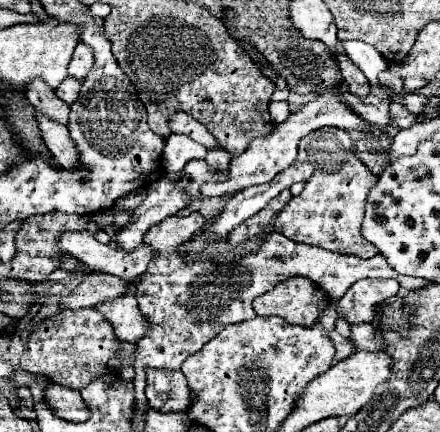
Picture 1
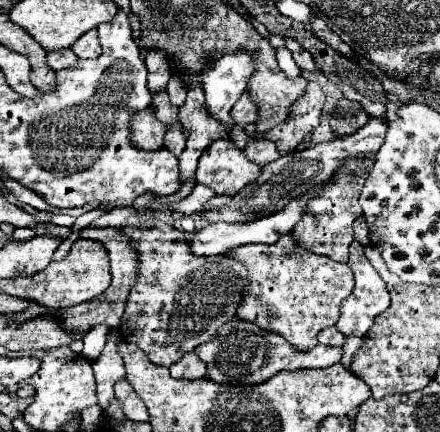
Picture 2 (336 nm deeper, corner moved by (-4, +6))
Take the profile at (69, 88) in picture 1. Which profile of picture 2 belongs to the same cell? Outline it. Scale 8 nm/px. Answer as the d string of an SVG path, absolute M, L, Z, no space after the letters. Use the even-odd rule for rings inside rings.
M68 48L68 50L56 50L56 52L48 52L48 66L52 70L66 70L70 66L78 64L78 56Z

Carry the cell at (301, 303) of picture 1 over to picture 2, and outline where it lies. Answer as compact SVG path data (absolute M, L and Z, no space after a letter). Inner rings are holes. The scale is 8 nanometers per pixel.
M292 234L282 236L276 244L246 244L230 252L236 260L244 262L248 268L248 278L250 278L250 294L240 302L238 306L238 318L240 320L250 320L264 330L274 330L280 336L284 336L290 344L294 344L298 350L310 350L318 344L316 336L320 330L334 326L340 318L340 306L352 294L354 288L354 274L348 264L334 262L332 258L314 254L298 246L292 238Z

